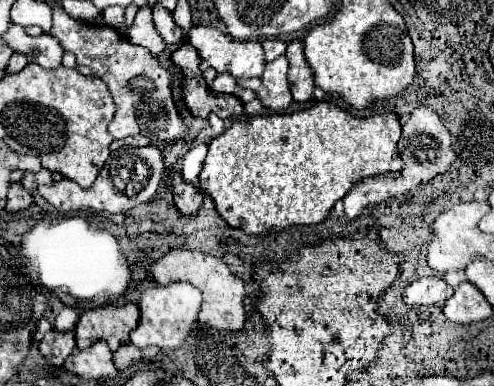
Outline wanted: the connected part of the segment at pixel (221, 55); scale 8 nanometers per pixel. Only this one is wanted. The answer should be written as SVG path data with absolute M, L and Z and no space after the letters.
M192 28L190 44L200 52L200 58L216 72L230 72L236 78L254 78L264 72L264 50L260 42L240 42L216 28Z

